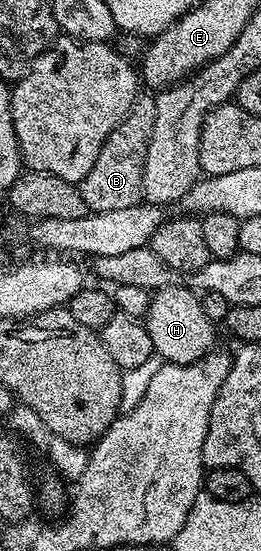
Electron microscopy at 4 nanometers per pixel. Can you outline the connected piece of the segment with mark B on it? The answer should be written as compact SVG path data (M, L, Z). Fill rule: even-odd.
M139 96L131 104L131 108L115 124L111 136L99 148L95 156L95 164L91 164L91 172L81 181L79 187L83 200L90 211L111 212L112 209L131 208L142 201L141 171L145 168L145 153L151 140L151 132L155 128L156 97Z

